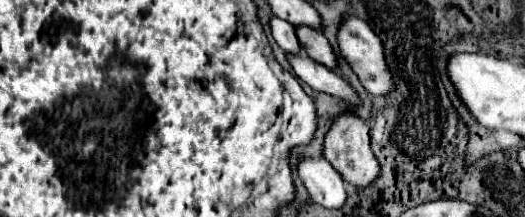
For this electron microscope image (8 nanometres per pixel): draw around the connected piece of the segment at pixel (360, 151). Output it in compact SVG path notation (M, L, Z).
M341 113L341 117L333 121L323 141L323 157L343 175L345 181L355 187L367 187L371 181L375 181L379 173L379 163L369 147L369 125L361 121L361 117L357 117L355 113Z

